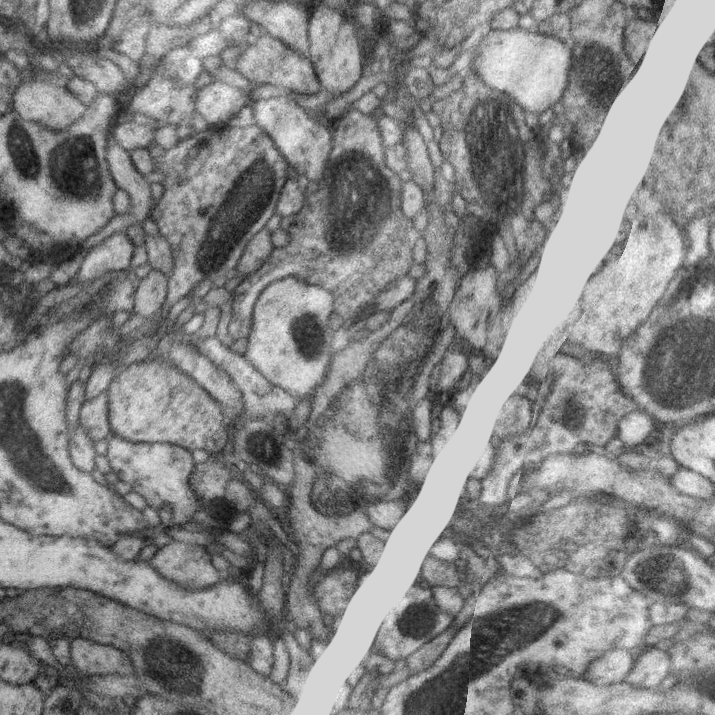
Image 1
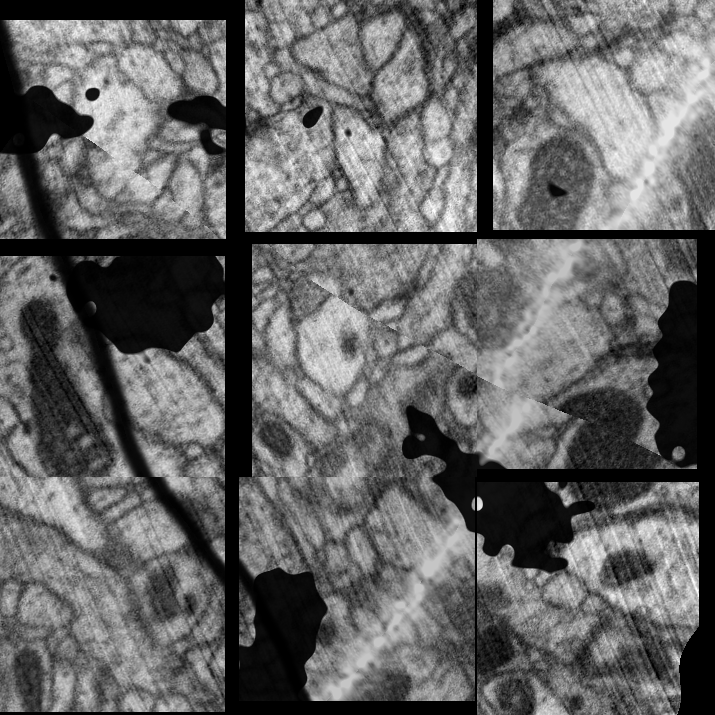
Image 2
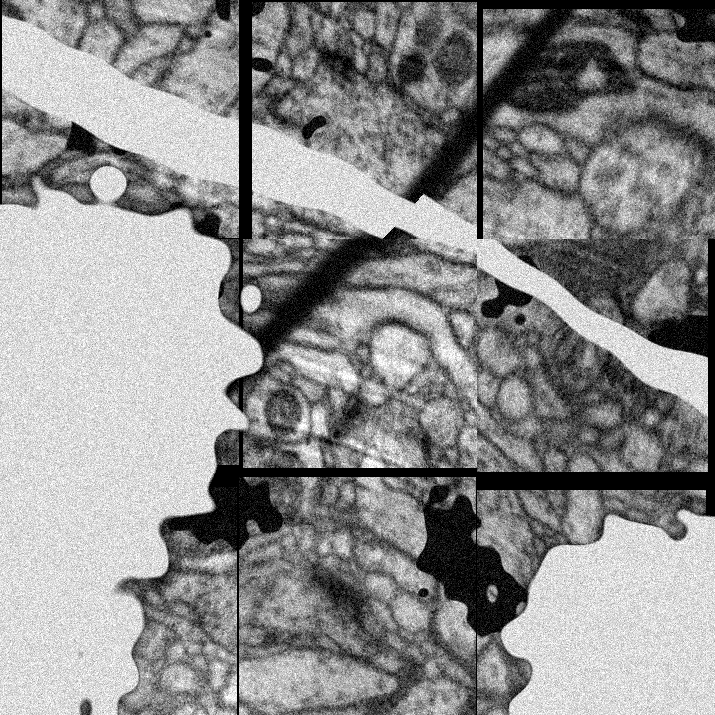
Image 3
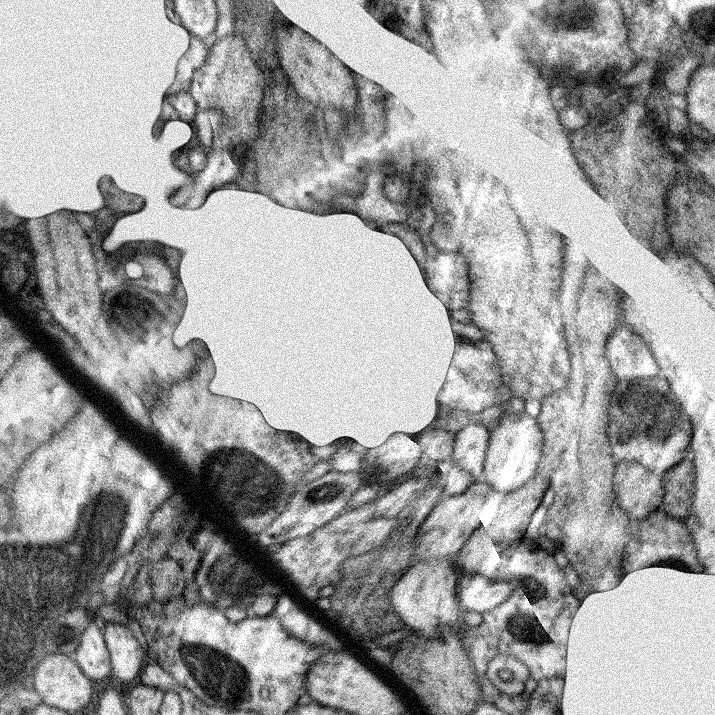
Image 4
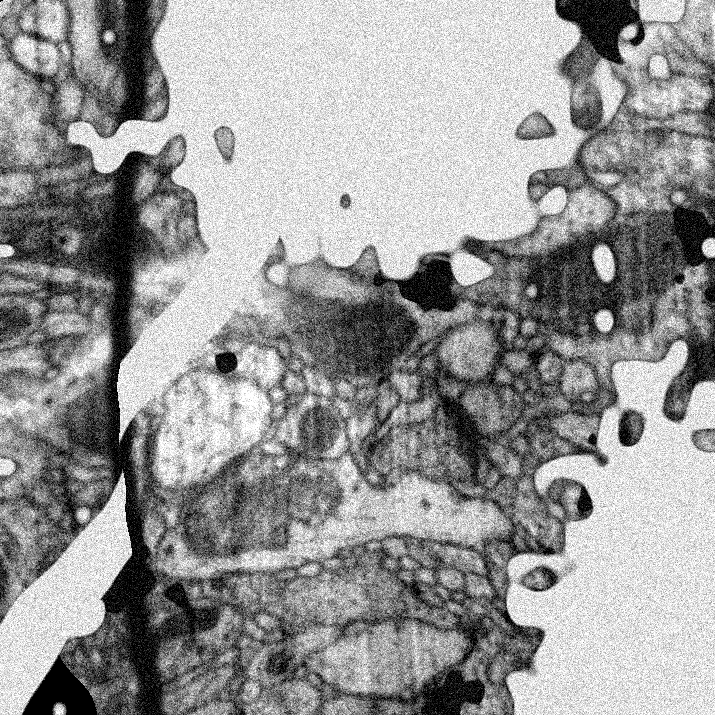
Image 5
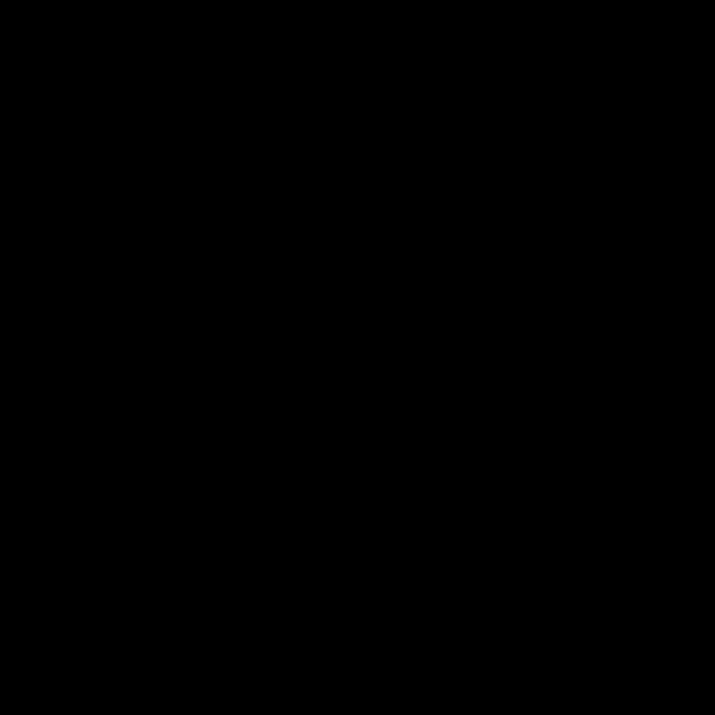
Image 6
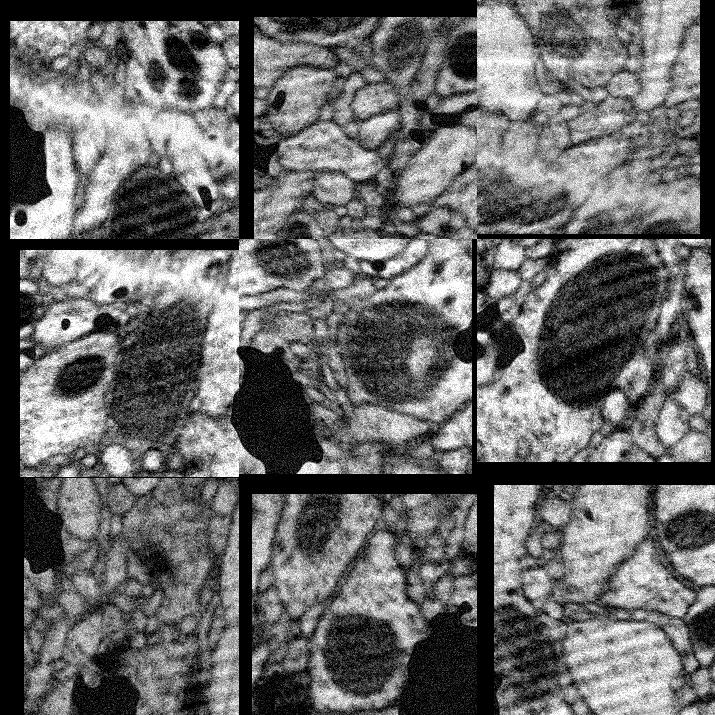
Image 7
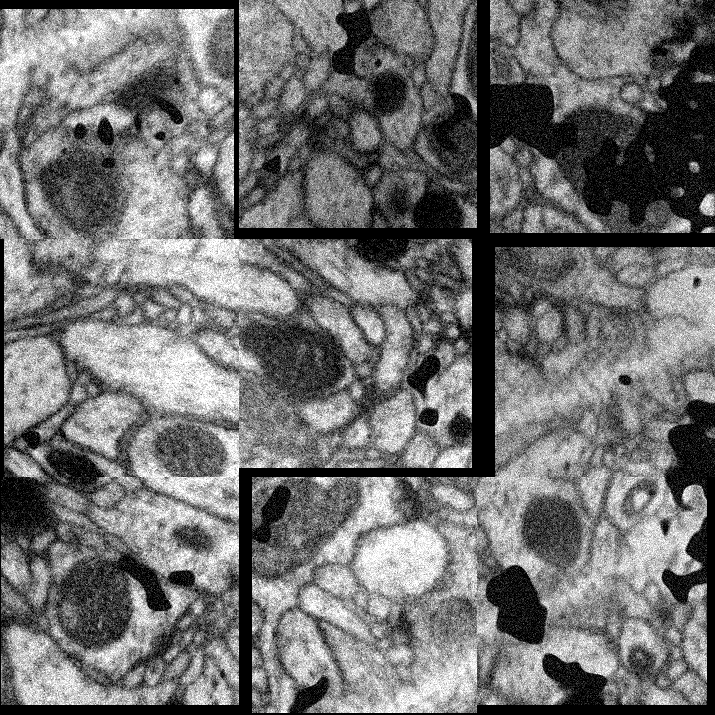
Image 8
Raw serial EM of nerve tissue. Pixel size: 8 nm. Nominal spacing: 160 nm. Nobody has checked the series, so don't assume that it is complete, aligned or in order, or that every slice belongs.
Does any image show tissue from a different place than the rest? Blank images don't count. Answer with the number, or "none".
4

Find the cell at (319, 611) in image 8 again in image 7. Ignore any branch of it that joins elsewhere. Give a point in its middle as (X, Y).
(554, 139)

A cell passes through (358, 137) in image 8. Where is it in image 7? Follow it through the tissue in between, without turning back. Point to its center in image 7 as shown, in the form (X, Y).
(375, 130)

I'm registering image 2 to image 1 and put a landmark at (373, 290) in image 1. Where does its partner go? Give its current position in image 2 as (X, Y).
(386, 292)

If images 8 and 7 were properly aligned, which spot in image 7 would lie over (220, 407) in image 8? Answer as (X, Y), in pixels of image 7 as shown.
(639, 512)

